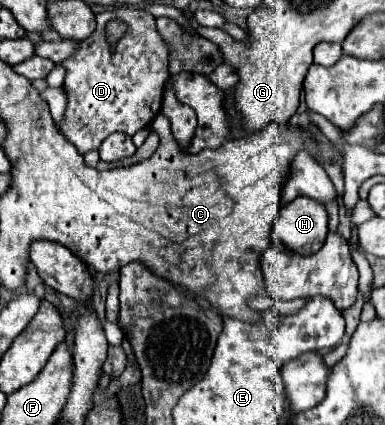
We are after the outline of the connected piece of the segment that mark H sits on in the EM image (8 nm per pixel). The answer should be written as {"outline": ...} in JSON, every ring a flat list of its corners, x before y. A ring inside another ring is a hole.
{"outline":[[298,196,280,208,272,236,298,254,314,254,328,234,328,214,316,200]]}

